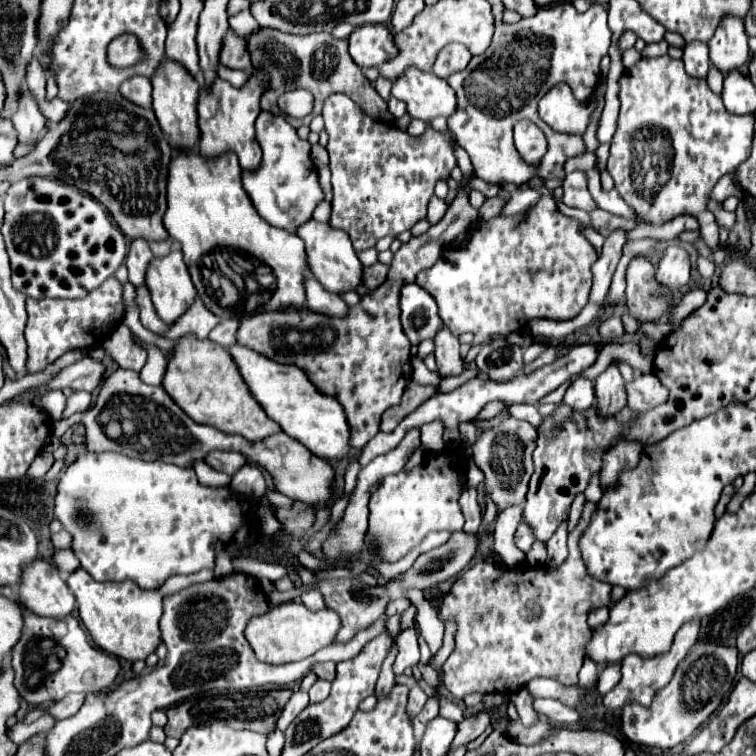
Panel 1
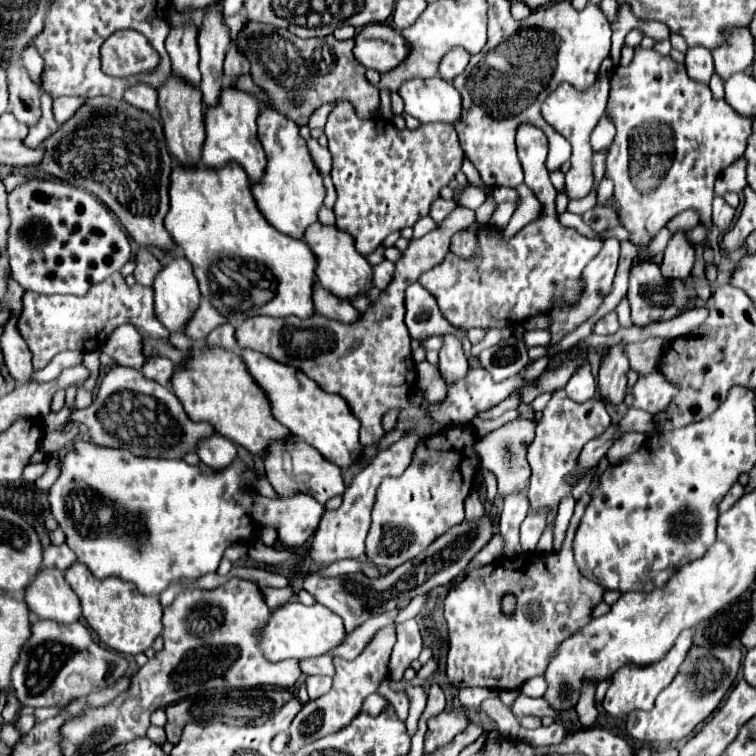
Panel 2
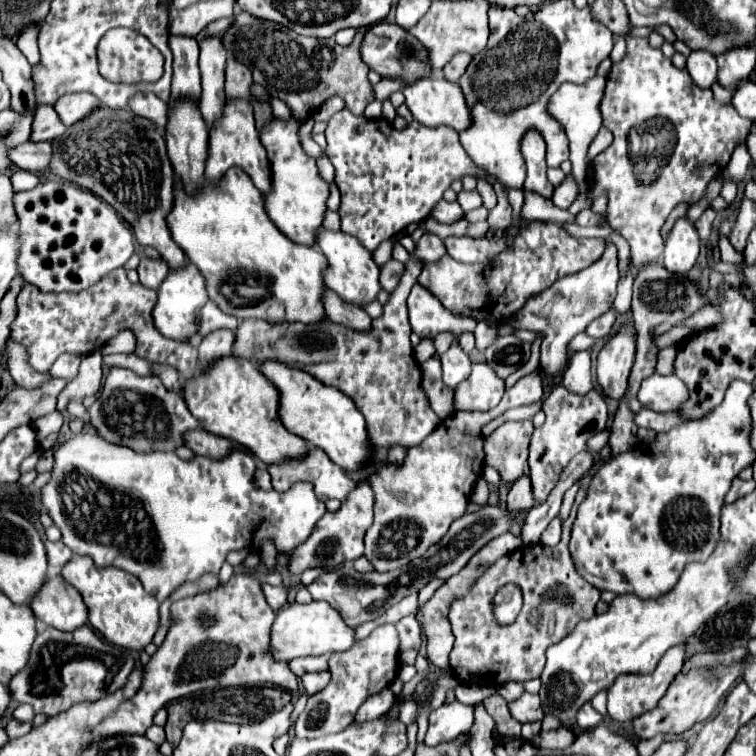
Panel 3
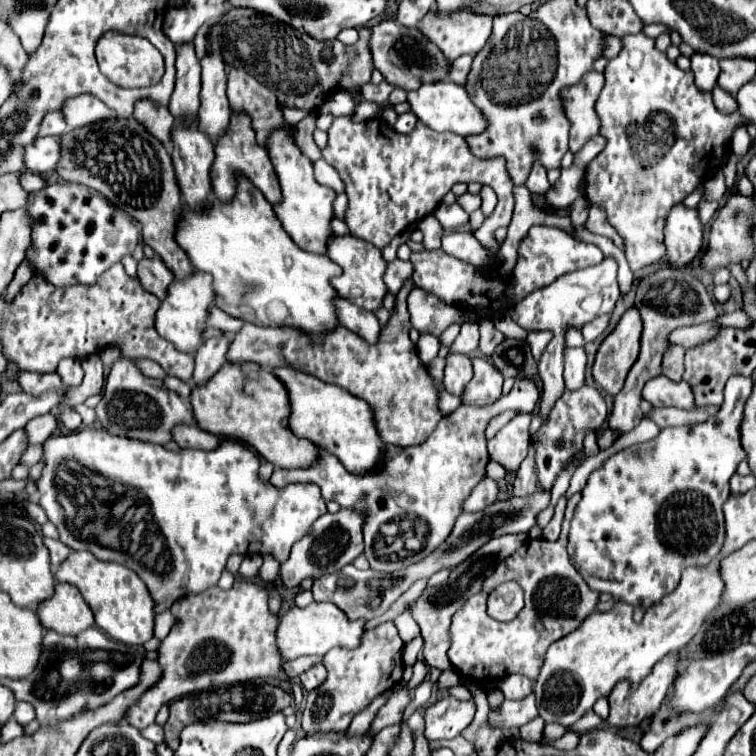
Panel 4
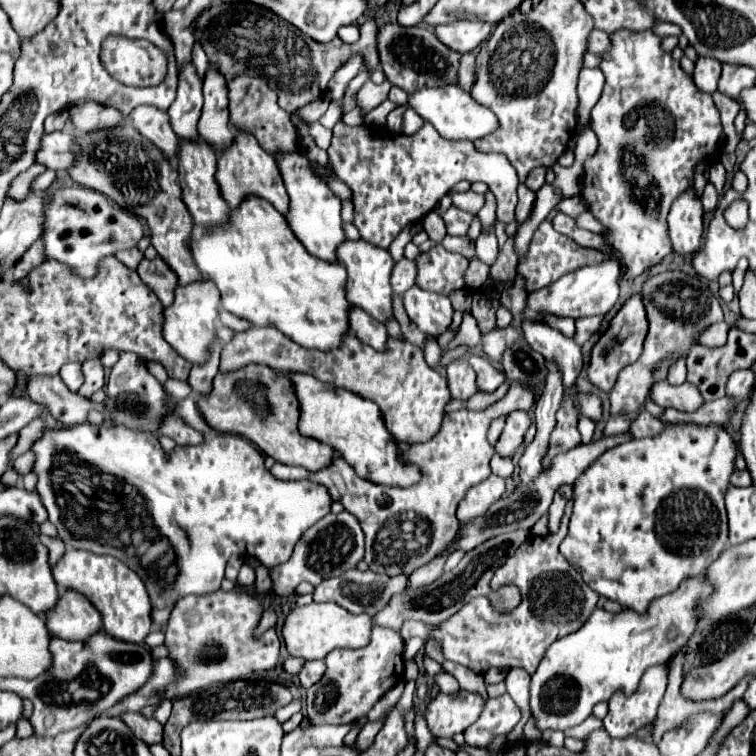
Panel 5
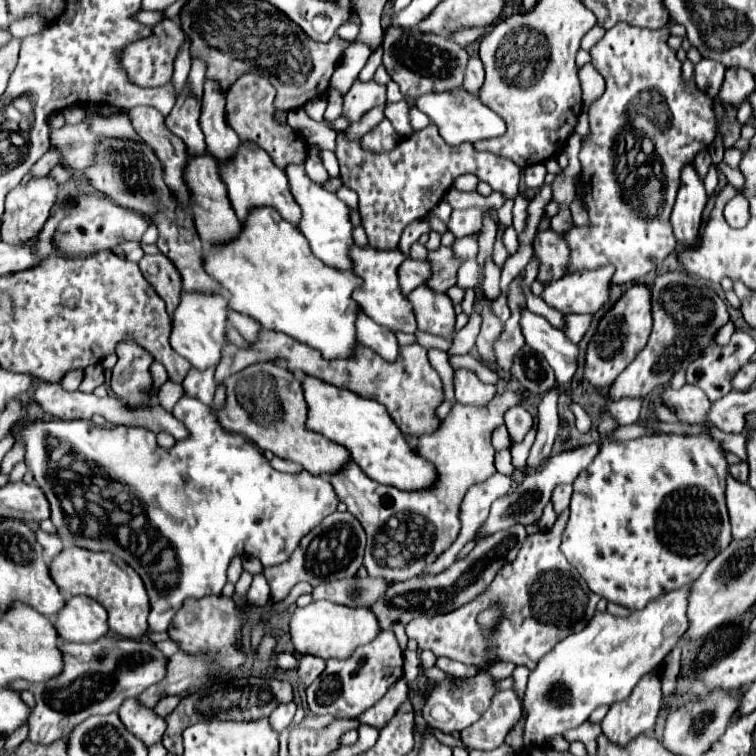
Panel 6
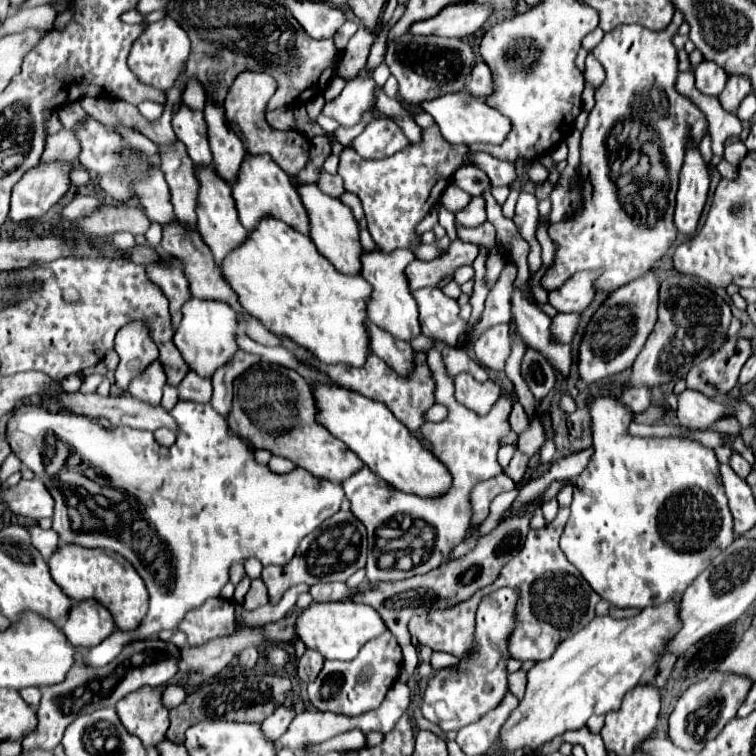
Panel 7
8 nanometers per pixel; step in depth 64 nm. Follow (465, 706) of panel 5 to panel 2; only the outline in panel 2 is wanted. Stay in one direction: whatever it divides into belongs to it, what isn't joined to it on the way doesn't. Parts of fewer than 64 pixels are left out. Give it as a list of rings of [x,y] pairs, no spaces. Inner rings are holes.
[[[454,708],[450,712],[444,710],[442,714],[430,718],[426,740],[424,740],[424,752],[426,754],[436,752],[440,746],[446,746],[448,742],[452,742],[452,738],[464,728],[466,728],[466,716],[462,708]]]

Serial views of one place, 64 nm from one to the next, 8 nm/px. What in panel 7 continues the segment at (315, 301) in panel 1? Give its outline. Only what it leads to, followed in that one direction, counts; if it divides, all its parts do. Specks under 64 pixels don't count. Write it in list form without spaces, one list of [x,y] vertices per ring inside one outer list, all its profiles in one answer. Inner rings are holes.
[[[368,324],[368,336],[372,338],[370,352],[380,356],[390,368],[394,368],[400,376],[406,376],[412,370],[412,348],[408,342],[394,338],[392,334],[380,330],[374,324]]]

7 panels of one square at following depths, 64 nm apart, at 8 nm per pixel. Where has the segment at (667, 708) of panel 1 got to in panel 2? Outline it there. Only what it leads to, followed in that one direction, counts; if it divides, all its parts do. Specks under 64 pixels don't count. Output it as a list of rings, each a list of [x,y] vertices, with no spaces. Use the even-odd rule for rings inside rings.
[[[692,646],[686,660],[682,662],[676,678],[664,688],[650,712],[634,710],[626,718],[628,736],[640,742],[672,742],[686,738],[702,720],[706,720],[722,702],[742,662],[742,650],[738,648],[706,648]]]

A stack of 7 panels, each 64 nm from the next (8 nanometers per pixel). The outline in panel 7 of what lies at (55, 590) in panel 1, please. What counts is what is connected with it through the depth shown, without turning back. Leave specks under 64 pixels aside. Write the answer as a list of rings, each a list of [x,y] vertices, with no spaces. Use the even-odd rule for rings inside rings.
[[[80,600],[64,618],[60,630],[74,648],[92,648],[114,632],[112,614],[96,600]]]

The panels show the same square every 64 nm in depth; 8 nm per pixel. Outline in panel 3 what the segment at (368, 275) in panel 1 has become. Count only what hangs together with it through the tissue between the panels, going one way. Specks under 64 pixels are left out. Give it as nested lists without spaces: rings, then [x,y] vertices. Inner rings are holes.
[[[388,260],[384,266],[380,266],[380,286],[386,290],[386,292],[392,292],[398,284],[398,278],[404,270],[404,264],[402,262],[396,262],[396,260]]]

